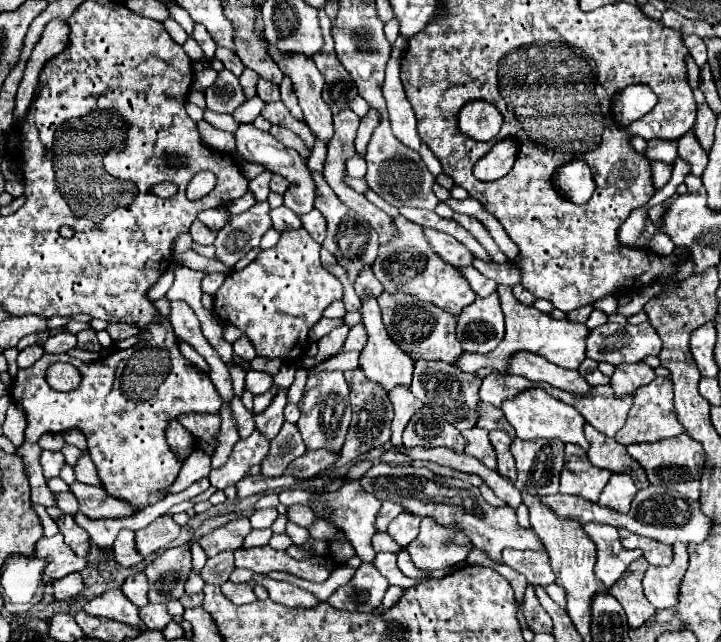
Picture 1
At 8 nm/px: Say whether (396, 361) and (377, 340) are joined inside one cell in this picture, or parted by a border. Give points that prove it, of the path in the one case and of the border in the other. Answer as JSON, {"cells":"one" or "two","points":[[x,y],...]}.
{"cells":"one","points":[[385,350]]}

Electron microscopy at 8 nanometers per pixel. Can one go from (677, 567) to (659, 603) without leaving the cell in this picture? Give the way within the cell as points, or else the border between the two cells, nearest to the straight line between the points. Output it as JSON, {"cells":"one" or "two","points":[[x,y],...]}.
{"cells":"one","points":[[665,585]]}

